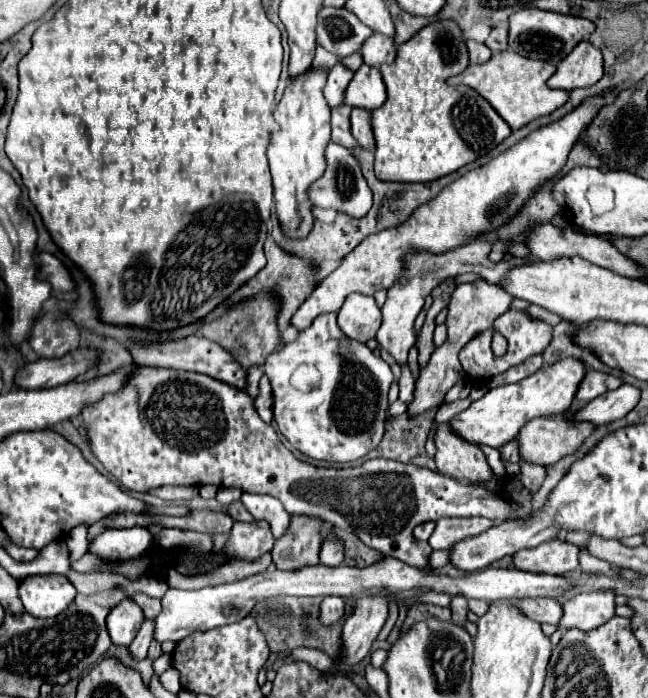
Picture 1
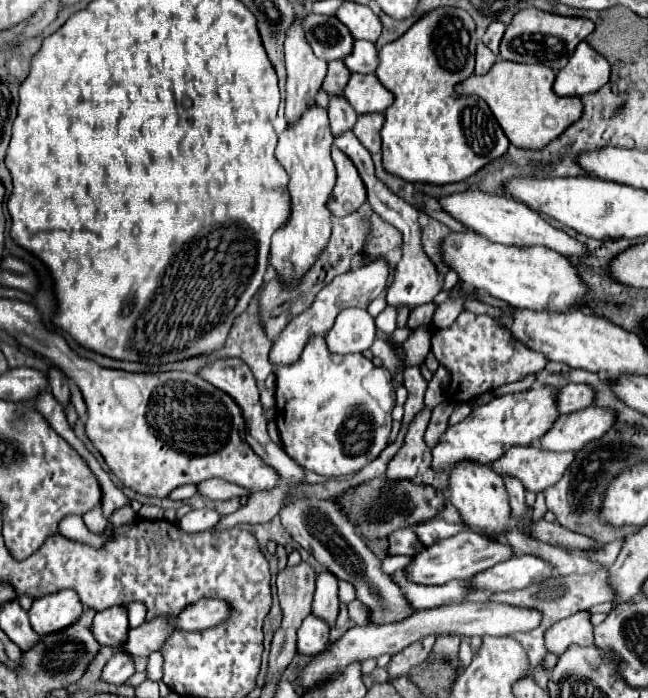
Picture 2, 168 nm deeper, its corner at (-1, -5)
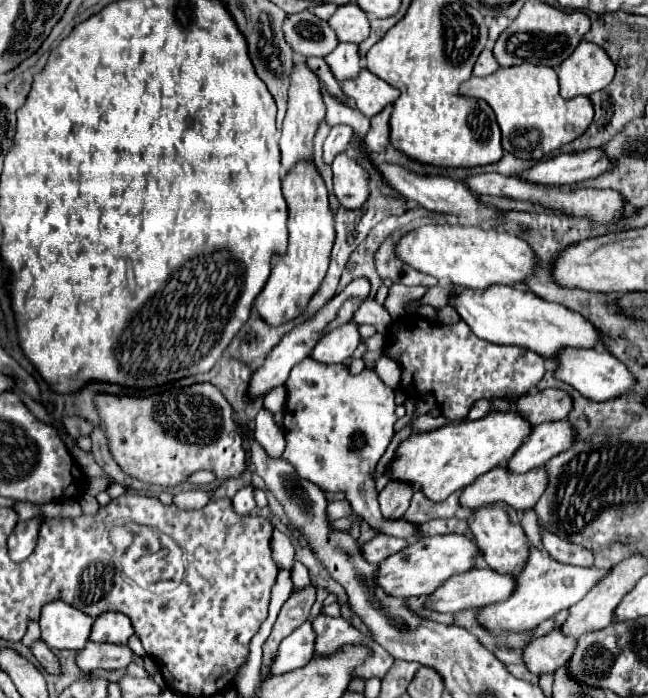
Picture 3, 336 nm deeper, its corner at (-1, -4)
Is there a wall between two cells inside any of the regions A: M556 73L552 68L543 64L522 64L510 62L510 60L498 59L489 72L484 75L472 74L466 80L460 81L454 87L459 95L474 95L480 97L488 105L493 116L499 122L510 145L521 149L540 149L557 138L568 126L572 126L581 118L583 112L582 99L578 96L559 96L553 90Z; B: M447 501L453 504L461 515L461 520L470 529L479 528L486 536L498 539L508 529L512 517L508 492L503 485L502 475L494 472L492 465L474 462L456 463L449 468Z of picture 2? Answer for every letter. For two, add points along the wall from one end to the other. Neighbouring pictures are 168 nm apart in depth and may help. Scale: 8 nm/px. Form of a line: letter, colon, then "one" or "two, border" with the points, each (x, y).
A: one
B: one

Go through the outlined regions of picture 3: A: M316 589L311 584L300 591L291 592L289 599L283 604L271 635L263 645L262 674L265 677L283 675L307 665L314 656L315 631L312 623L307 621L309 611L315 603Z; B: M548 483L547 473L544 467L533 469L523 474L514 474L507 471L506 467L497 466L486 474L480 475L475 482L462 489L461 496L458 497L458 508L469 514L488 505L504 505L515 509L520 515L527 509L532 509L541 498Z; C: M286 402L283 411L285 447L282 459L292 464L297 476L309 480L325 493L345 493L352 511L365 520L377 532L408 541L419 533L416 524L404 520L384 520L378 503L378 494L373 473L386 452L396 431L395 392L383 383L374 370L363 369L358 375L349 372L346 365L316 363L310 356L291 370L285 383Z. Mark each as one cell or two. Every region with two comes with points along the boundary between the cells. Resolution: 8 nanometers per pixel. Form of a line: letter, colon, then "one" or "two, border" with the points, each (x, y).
A: two, border (307, 621), (295, 628), (279, 643), (270, 659), (269, 674), (271, 676)
B: one
C: one

